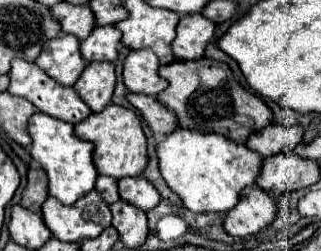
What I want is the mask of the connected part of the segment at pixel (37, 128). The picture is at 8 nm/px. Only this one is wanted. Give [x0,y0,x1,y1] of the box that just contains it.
[29,112,99,204]

